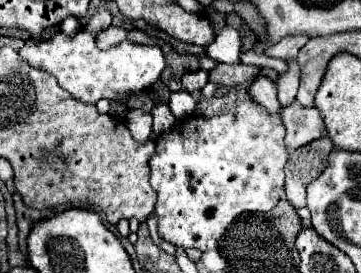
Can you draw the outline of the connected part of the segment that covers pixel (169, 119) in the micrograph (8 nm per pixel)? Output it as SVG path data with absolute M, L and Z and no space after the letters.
M157 104L157 106L151 110L151 114L153 114L153 132L155 132L155 136L165 134L165 132L177 122L177 118L175 118L173 114L167 114L165 104Z

